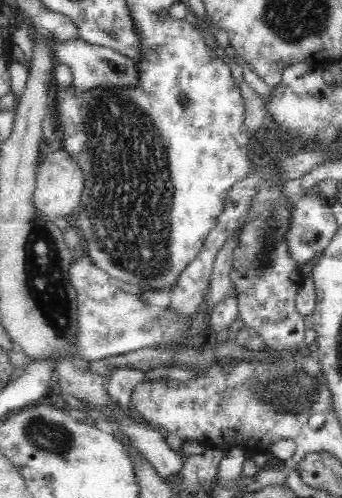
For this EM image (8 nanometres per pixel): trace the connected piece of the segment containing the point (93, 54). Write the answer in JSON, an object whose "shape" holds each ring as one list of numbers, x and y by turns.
{"shape":[[53,37,50,40,50,46,53,46,52,55,55,62,66,64,71,69,72,85,75,87,75,93,111,85,117,85,122,90,129,90,136,87,137,83,140,83,136,63,109,47,89,44,81,37,64,41,59,41,59,39]]}

